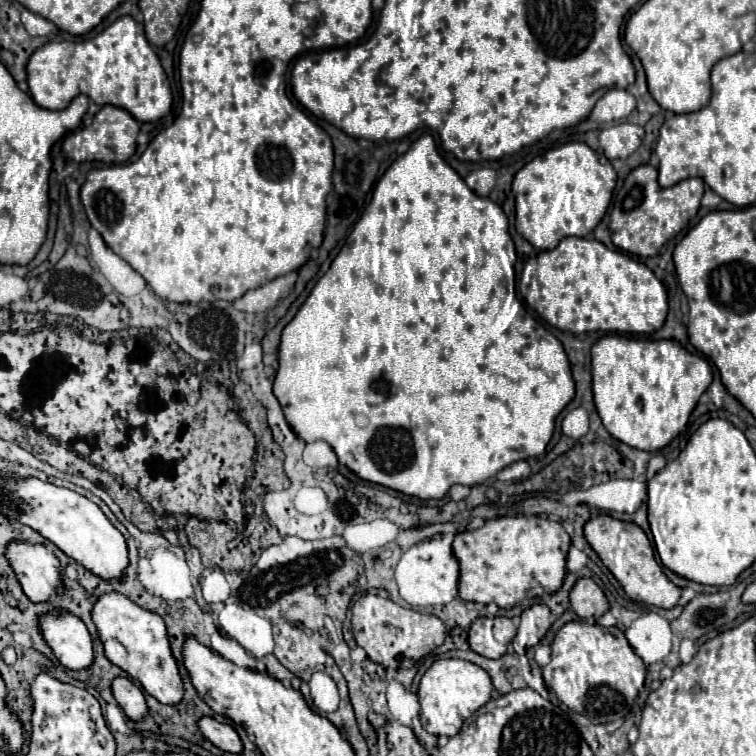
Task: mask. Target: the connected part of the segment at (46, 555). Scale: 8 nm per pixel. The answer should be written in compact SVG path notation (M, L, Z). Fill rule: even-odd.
M12 542L6 550L6 558L14 568L24 594L40 604L50 600L54 594L66 592L62 568L58 558L44 546Z

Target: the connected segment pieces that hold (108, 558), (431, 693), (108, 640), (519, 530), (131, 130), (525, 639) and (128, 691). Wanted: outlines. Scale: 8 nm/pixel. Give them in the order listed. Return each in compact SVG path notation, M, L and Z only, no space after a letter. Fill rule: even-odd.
M26 478L24 482L14 484L12 498L18 504L18 520L48 538L66 556L70 556L102 580L112 582L124 578L124 572L130 564L126 538L110 524L110 520L94 502L72 490L58 488L38 478Z
M436 660L420 680L420 720L424 730L436 736L456 736L464 720L468 720L492 696L492 680L486 670L466 660Z
M104 594L92 608L94 624L100 632L104 652L108 660L128 672L130 678L138 680L142 688L162 704L178 704L182 700L182 676L178 662L172 656L172 646L164 620L148 612L122 594Z
M500 516L488 520L480 530L458 532L452 548L460 564L460 598L480 604L494 602L498 608L512 608L534 588L552 594L562 586L570 536L564 526L554 520Z
M106 104L98 110L98 114L94 116L90 126L80 128L66 136L62 150L64 150L64 156L74 162L96 161L106 165L120 164L130 160L130 156L136 152L138 132L140 132L140 126L134 120L134 116L130 116L130 112L126 112L124 108L118 108L118 106Z
M534 604L526 608L520 616L518 634L512 640L516 654L524 654L528 648L536 646L550 628L550 608L544 604Z
M114 678L112 692L114 692L114 698L118 700L120 708L132 722L138 722L148 716L148 708L146 708L142 690L138 686L134 686L128 678Z

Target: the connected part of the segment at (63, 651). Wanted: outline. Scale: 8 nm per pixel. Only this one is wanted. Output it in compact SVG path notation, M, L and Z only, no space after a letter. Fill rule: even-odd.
M50 612L42 616L40 628L44 640L50 644L62 666L70 670L86 670L92 666L92 638L80 618L72 614Z

